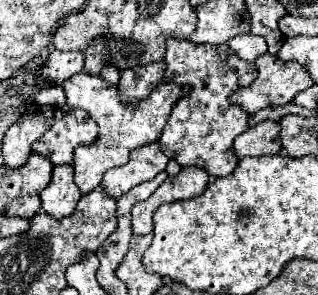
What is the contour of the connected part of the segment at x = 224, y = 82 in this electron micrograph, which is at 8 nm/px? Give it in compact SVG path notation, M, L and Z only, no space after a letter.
M167 39L165 81L191 85L189 97L183 97L171 111L169 121L159 137L161 151L179 165L197 165L211 177L227 177L237 167L233 141L249 129L249 113L229 101L229 95L247 87L255 75L255 63L243 61L225 45L195 45L181 39Z

